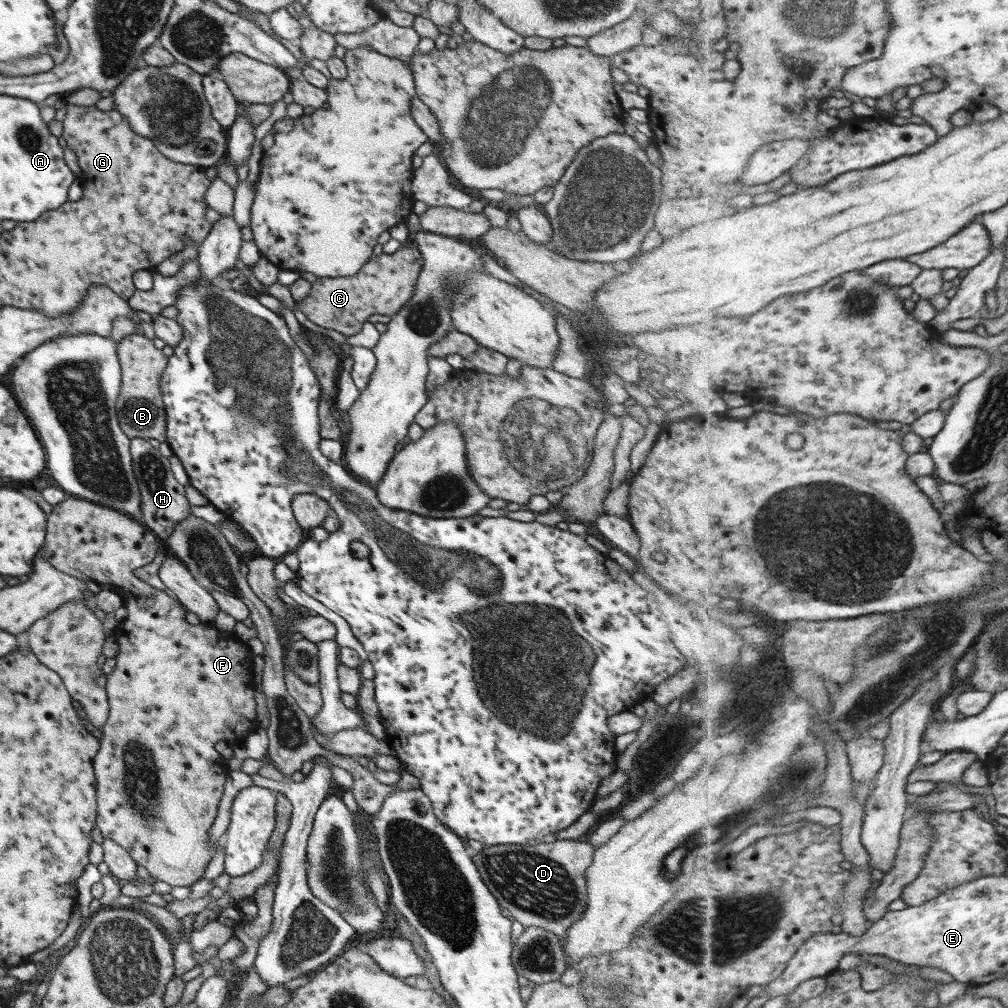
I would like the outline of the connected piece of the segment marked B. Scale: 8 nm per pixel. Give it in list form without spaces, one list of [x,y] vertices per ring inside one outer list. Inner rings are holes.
[[[139,333],[126,335],[118,342],[121,366],[121,389],[116,402],[117,417],[124,434],[131,439],[155,438],[167,440],[167,414],[160,390],[160,379],[167,367],[167,356],[156,348],[153,341]]]

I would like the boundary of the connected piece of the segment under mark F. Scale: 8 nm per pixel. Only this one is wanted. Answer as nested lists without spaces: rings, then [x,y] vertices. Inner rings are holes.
[[[68,498],[54,506],[54,510],[48,516],[48,532],[46,532],[46,544],[42,548],[42,556],[46,556],[47,561],[60,572],[66,572],[68,576],[75,576],[78,580],[93,581],[104,589],[112,590],[122,595],[124,606],[128,612],[127,617],[120,623],[114,632],[119,644],[116,654],[115,668],[110,675],[107,675],[106,693],[109,702],[109,716],[106,723],[101,728],[102,737],[98,754],[94,757],[93,767],[96,775],[96,800],[97,800],[97,819],[95,824],[100,830],[103,838],[111,838],[122,848],[130,853],[136,864],[144,866],[151,876],[162,882],[167,882],[172,886],[190,887],[194,882],[202,879],[204,870],[214,854],[218,850],[219,844],[214,847],[208,843],[208,836],[218,805],[224,793],[224,782],[228,773],[226,760],[216,752],[214,745],[221,740],[226,741],[232,746],[246,740],[246,737],[258,729],[256,720],[257,706],[254,700],[256,690],[254,684],[254,674],[252,663],[254,655],[248,649],[244,641],[240,641],[233,631],[222,632],[214,625],[190,624],[186,621],[185,611],[181,604],[160,589],[150,586],[147,582],[140,580],[135,575],[135,570],[150,564],[156,555],[162,550],[162,541],[141,521],[132,519],[128,514],[117,511],[103,505],[98,505],[88,500],[74,500]]]

